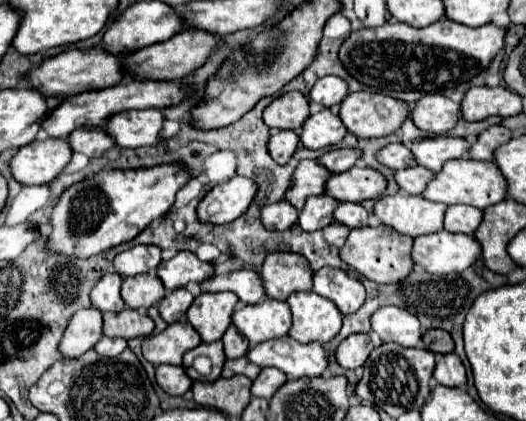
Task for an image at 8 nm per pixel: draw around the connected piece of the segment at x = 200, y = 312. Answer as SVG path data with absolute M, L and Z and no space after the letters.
M204 292L196 296L192 306L188 308L186 318L200 334L202 342L216 342L232 324L230 316L236 306L238 296L234 296L234 292Z

